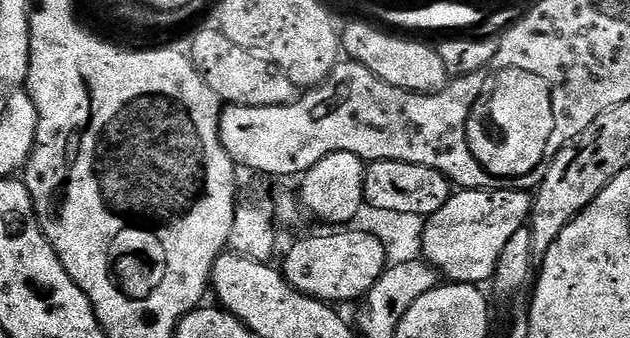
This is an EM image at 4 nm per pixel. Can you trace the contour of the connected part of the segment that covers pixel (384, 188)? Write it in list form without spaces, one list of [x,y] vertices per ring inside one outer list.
[[[373,160],[366,165],[363,173],[363,198],[369,206],[382,210],[397,210],[398,213],[432,216],[449,202],[453,185],[445,174],[429,166],[396,160]]]

